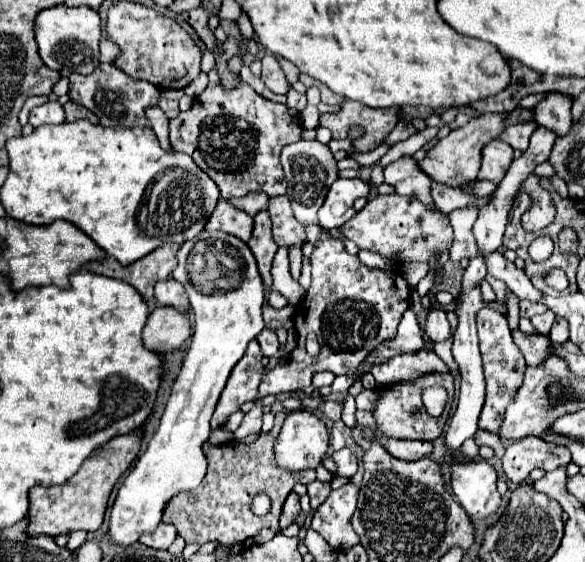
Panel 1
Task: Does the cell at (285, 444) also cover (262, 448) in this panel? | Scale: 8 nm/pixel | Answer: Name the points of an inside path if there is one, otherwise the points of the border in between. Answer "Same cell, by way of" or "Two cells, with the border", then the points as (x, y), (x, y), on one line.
Two cells, with the border (287, 414), (280, 434), (273, 446), (277, 470), (282, 470), (289, 474), (300, 474), (302, 471), (315, 470)

